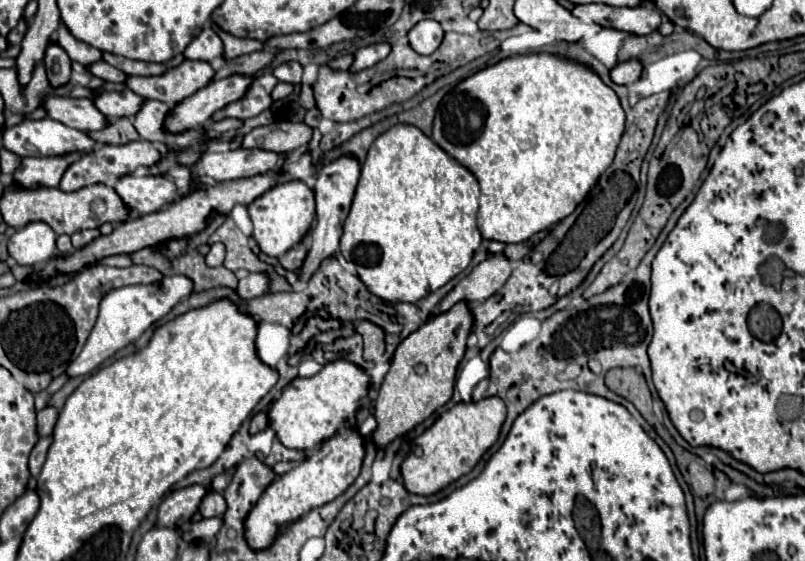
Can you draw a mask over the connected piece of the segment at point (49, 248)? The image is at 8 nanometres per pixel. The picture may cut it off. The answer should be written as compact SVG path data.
M28 223L20 227L8 241L8 253L20 265L46 263L56 249L56 233L46 223Z

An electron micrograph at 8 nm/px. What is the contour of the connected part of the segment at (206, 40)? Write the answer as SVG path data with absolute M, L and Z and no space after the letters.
M206 27L186 47L184 57L186 59L198 59L198 61L212 61L214 57L222 57L222 41L210 27Z

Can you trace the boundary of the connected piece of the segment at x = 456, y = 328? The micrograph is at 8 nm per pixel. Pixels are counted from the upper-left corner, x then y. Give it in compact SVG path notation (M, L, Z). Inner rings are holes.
M466 301L456 303L452 309L448 309L446 313L438 313L432 319L428 319L426 323L422 323L416 331L412 331L396 349L392 363L390 363L390 371L386 373L382 387L378 391L376 397L376 421L378 421L378 429L374 431L374 441L378 447L388 447L398 435L408 433L410 429L414 429L418 423L422 423L424 419L428 419L438 407L442 407L446 401L450 401L452 397L452 389L454 389L454 377L456 377L456 369L458 363L462 361L464 353L466 353L466 339L472 331L474 325L474 317L470 313L470 307Z

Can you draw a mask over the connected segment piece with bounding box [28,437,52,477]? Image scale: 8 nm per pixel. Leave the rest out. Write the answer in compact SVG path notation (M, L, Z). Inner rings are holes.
M40 437L40 441L36 443L36 447L32 449L32 453L30 453L30 461L28 461L28 467L30 467L32 477L38 477L38 475L40 475L50 445L52 445L52 437Z

